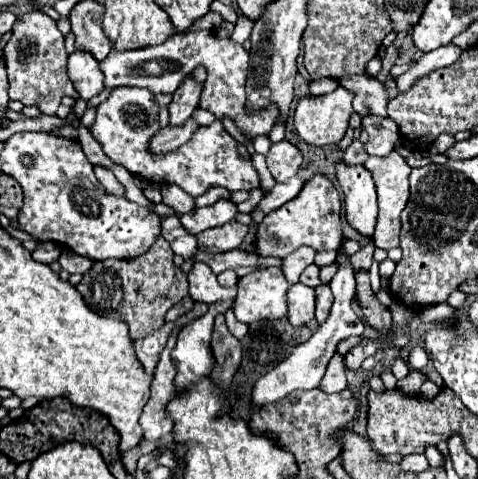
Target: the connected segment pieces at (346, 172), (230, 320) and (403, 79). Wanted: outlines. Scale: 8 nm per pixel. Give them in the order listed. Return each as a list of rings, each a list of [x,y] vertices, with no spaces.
[[[339,162],[337,180],[345,194],[345,220],[359,234],[371,238],[377,222],[377,192],[369,170]]]
[[[228,309],[225,314],[226,324],[229,331],[239,340],[243,339],[249,332],[249,326],[239,322],[232,309]]]
[[[447,44],[447,46],[441,46],[441,48],[433,50],[433,52],[423,54],[407,72],[403,72],[401,76],[395,78],[397,90],[399,90],[399,92],[411,90],[411,86],[415,86],[415,82],[417,82],[419,78],[427,76],[427,74],[433,72],[433,70],[451,66],[459,56],[461,56],[461,48],[457,48],[457,46],[453,46],[453,44]]]

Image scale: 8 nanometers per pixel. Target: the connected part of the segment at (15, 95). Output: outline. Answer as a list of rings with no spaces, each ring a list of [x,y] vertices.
[[[45,12],[19,14],[9,42],[3,48],[3,58],[9,72],[9,98],[19,100],[23,106],[37,106],[41,114],[55,116],[63,96],[77,96],[67,76],[67,52],[63,46],[65,38],[59,32],[53,18]]]

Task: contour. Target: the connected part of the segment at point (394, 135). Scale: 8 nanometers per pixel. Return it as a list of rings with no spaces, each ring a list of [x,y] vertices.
[[[365,116],[363,130],[369,134],[369,140],[363,144],[369,156],[385,156],[393,150],[395,142],[401,138],[397,124],[391,118]]]

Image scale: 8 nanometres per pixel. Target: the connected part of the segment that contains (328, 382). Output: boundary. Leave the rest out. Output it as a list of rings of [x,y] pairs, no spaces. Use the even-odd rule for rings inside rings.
[[[335,354],[327,366],[327,372],[323,376],[323,382],[321,382],[321,390],[323,392],[341,392],[343,388],[347,386],[347,380],[345,380],[345,368],[343,368],[343,356]]]

